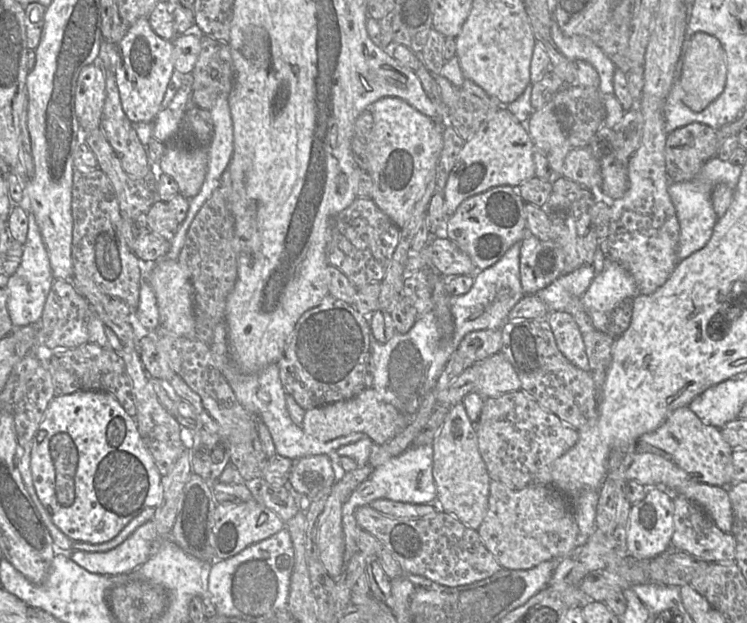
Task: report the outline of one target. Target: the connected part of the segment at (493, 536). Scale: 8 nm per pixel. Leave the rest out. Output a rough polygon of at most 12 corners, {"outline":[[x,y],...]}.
{"outline":[[492,480],[477,531],[502,568],[585,543],[575,500]]}

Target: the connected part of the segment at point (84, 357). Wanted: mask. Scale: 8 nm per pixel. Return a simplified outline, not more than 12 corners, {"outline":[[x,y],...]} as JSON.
{"outline":[[112,348],[50,350],[56,395],[107,392],[135,418],[132,380]]}

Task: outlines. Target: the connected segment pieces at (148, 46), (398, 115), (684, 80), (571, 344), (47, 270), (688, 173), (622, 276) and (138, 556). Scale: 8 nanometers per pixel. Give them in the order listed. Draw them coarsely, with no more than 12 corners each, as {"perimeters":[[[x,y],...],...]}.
{"perimeters":[[[138,19],[115,71],[132,123],[153,123],[175,71],[172,40]],[[398,97],[368,110],[372,200],[401,229],[435,179],[436,123]],[[705,32],[693,35],[680,84],[684,103],[703,111],[721,95],[727,55]],[[552,311],[547,320],[562,354],[589,371],[574,318]],[[32,212],[7,308],[15,328],[41,320],[54,282]],[[694,122],[668,133],[670,182],[694,179],[717,151],[717,130]],[[606,259],[581,299],[606,332],[615,308],[640,292],[632,275]],[[153,520],[104,552],[58,553],[88,572],[127,574],[150,557]]]}

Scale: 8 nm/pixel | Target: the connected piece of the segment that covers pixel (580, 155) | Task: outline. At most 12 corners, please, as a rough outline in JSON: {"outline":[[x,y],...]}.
{"outline":[[587,147],[568,153],[560,175],[590,189],[596,202],[602,190],[600,163]]}

